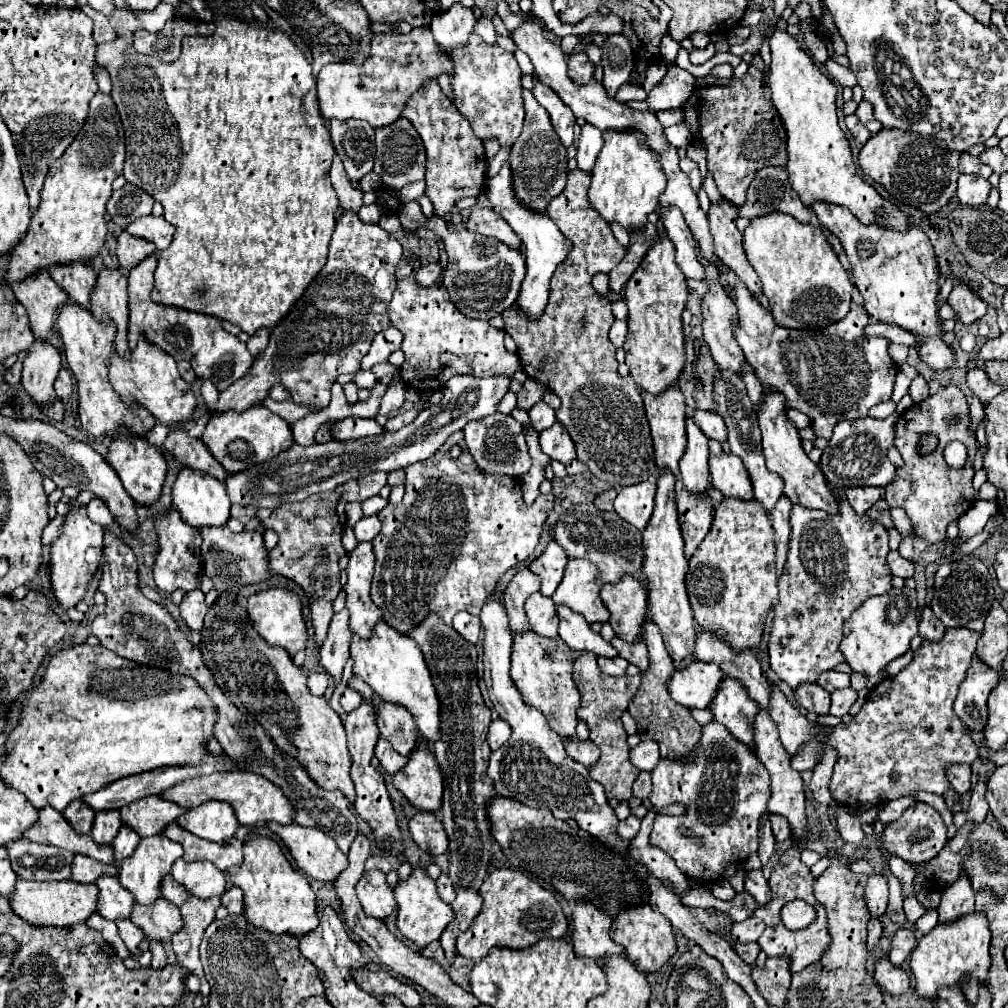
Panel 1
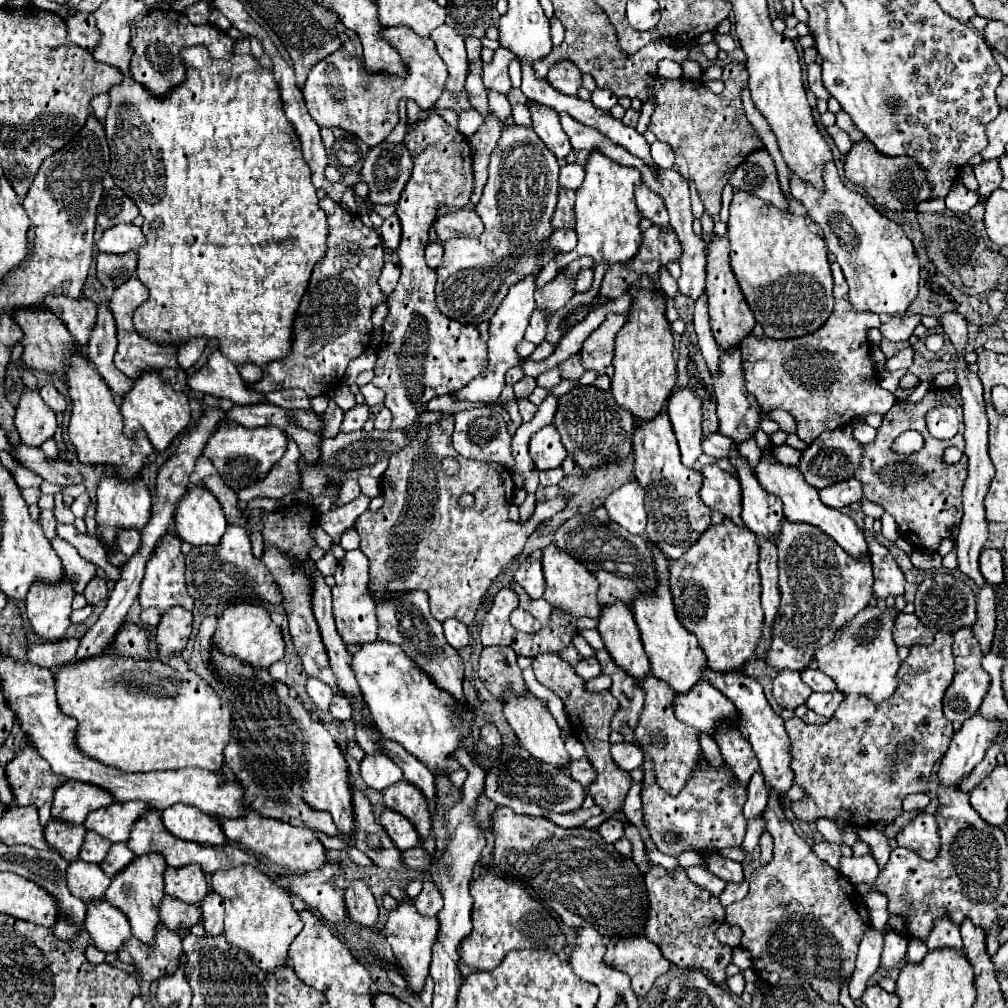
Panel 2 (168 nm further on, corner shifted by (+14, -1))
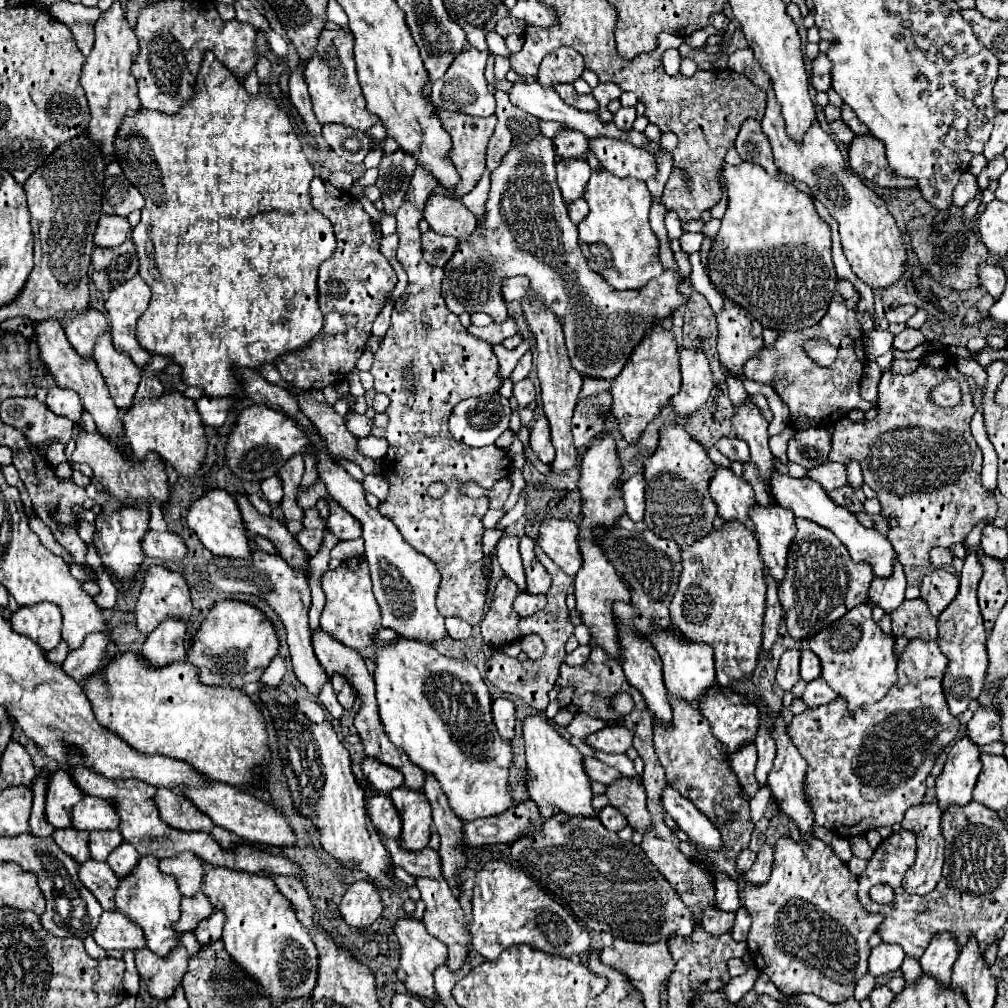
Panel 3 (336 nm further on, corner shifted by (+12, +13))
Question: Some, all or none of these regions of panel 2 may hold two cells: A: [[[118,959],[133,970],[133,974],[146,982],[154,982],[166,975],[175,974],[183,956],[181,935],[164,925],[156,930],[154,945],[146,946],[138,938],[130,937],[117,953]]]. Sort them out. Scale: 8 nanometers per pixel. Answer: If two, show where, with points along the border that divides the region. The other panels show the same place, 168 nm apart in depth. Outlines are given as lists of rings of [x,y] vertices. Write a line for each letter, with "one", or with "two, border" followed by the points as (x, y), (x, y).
A: one

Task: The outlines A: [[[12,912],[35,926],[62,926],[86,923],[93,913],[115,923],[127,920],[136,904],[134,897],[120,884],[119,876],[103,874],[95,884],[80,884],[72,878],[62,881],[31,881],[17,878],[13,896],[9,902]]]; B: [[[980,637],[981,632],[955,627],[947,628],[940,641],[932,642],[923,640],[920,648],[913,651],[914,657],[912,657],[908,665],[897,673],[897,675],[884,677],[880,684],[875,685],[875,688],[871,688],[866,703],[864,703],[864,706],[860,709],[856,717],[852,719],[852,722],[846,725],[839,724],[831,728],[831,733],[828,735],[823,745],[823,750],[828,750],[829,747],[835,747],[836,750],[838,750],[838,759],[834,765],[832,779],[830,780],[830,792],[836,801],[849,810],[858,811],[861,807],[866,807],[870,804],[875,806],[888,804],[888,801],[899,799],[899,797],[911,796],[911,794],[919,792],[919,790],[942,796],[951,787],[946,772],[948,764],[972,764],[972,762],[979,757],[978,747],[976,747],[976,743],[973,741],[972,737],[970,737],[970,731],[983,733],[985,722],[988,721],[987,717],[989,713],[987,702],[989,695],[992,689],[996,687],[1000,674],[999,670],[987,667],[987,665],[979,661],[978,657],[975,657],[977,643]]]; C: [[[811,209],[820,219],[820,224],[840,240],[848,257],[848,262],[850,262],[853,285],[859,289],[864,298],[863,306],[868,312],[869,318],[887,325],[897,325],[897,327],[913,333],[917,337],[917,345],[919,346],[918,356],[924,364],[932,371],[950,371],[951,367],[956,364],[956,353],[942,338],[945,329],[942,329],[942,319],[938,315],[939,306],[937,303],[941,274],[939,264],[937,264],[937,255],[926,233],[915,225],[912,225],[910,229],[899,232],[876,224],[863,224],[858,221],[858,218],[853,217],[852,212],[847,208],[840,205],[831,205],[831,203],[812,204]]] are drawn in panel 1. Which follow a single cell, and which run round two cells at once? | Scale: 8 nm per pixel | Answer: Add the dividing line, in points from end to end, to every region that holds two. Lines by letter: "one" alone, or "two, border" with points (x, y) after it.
A: two, border (96, 884), (98, 889), (96, 897), (97, 912)
B: two, border (974, 655), (952, 703), (953, 711), (969, 731)
C: one

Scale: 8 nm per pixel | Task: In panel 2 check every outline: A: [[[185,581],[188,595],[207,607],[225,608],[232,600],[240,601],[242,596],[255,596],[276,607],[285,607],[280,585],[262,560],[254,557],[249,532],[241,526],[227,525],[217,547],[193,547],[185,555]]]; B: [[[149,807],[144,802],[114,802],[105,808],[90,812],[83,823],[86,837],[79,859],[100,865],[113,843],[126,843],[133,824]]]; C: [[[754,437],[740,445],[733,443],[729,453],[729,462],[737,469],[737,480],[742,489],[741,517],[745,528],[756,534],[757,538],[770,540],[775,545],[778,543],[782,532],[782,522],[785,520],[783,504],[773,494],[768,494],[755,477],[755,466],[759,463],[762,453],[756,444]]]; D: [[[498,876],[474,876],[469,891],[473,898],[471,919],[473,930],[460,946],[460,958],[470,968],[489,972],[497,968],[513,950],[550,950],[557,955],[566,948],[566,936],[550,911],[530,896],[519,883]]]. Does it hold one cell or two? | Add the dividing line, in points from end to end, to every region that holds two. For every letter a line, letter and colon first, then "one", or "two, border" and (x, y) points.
A: one
B: two, border (87, 831), (95, 831), (113, 842)
C: two, border (739, 445), (738, 452), (754, 473)
D: one

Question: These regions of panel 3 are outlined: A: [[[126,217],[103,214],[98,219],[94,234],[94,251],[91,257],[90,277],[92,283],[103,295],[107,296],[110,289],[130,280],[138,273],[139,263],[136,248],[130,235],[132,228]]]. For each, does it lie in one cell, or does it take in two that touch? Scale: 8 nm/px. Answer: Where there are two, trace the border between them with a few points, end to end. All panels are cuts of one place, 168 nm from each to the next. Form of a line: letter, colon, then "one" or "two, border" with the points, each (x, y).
A: two, border (129, 238), (117, 246), (95, 247)

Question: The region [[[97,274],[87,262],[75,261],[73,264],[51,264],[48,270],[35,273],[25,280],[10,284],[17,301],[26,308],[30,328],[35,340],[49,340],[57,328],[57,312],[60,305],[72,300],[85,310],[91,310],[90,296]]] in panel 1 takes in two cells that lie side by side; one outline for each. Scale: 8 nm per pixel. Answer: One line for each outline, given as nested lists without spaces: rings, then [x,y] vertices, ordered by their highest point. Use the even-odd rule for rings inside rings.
[[[75,261],[73,264],[51,264],[48,268],[53,281],[67,293],[69,300],[91,310],[90,296],[97,274],[87,262]]]
[[[44,270],[10,284],[17,301],[26,308],[35,340],[49,340],[57,328],[60,305],[69,301],[67,293]]]

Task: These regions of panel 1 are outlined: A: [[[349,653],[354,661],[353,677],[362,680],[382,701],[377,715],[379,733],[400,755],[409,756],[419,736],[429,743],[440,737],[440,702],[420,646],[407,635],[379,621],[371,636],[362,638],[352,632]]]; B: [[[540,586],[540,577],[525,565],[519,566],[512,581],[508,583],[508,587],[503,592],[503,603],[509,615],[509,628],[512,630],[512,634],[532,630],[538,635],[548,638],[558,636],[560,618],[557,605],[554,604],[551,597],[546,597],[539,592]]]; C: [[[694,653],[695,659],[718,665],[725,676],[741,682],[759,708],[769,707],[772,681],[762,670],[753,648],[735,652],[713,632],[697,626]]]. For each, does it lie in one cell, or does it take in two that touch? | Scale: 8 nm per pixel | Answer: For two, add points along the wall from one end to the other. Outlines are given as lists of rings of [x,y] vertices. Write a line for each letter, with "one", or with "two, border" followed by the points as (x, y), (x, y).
A: two, border (382, 701), (402, 705), (414, 718), (419, 735)
B: two, border (538, 592), (534, 592), (523, 605), (531, 629)
C: one

